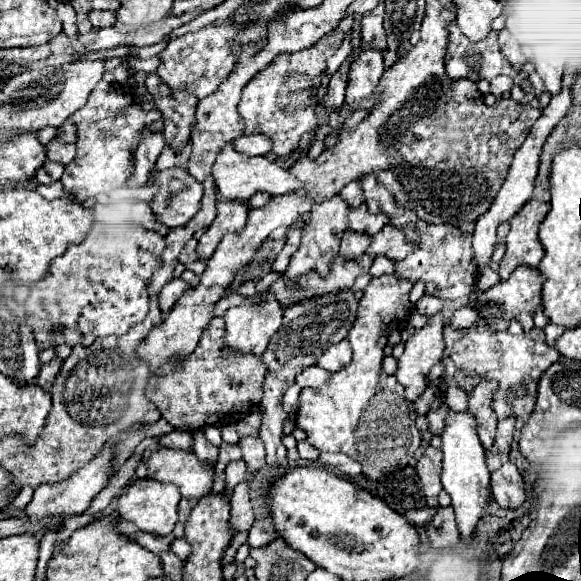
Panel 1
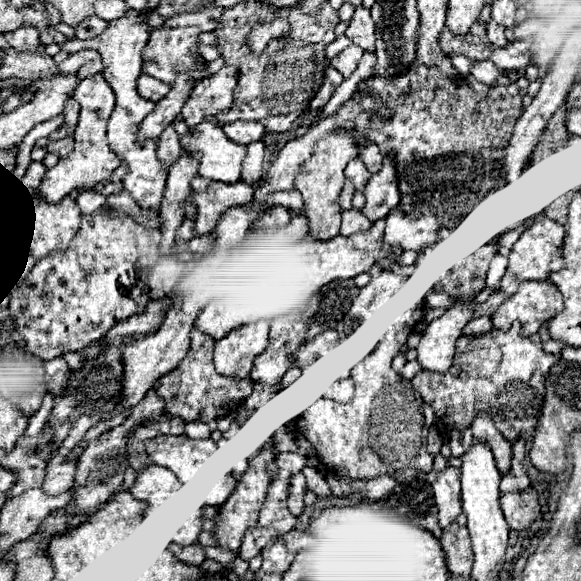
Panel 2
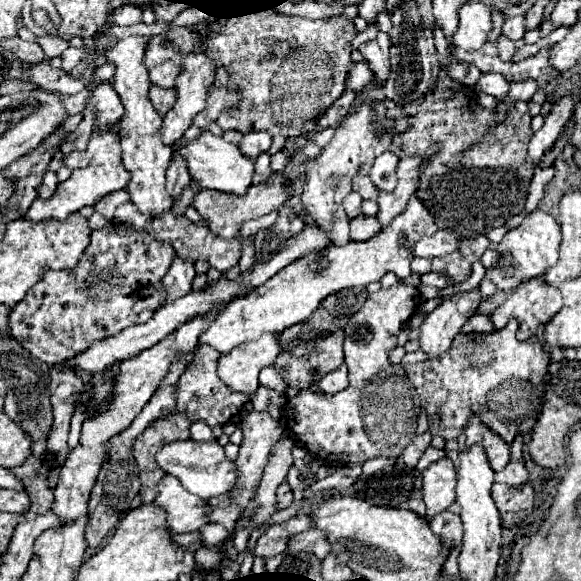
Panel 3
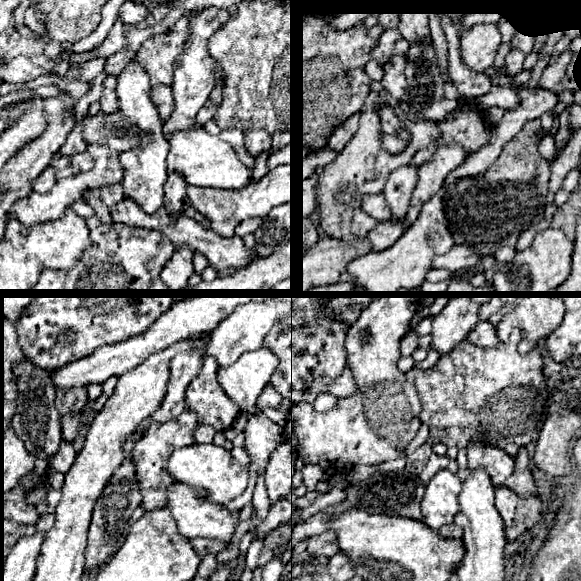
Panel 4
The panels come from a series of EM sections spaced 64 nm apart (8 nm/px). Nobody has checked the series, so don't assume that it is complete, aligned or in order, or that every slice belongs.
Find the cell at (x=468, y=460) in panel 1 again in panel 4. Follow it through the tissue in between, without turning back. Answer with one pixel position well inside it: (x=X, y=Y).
(x=481, y=574)

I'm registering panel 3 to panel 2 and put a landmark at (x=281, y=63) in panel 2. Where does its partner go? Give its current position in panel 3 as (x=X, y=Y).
(x=290, y=74)

